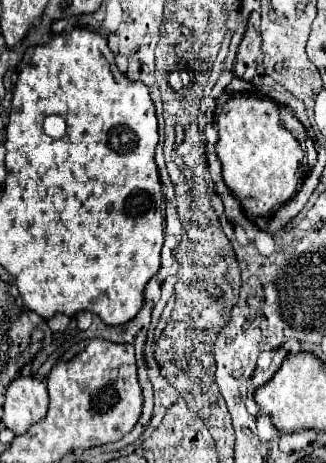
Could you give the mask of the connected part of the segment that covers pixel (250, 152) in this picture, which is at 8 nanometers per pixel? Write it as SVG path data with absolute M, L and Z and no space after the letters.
M232 95L216 117L216 155L222 163L222 181L252 217L270 215L298 193L302 149L280 121L280 105L268 97Z

